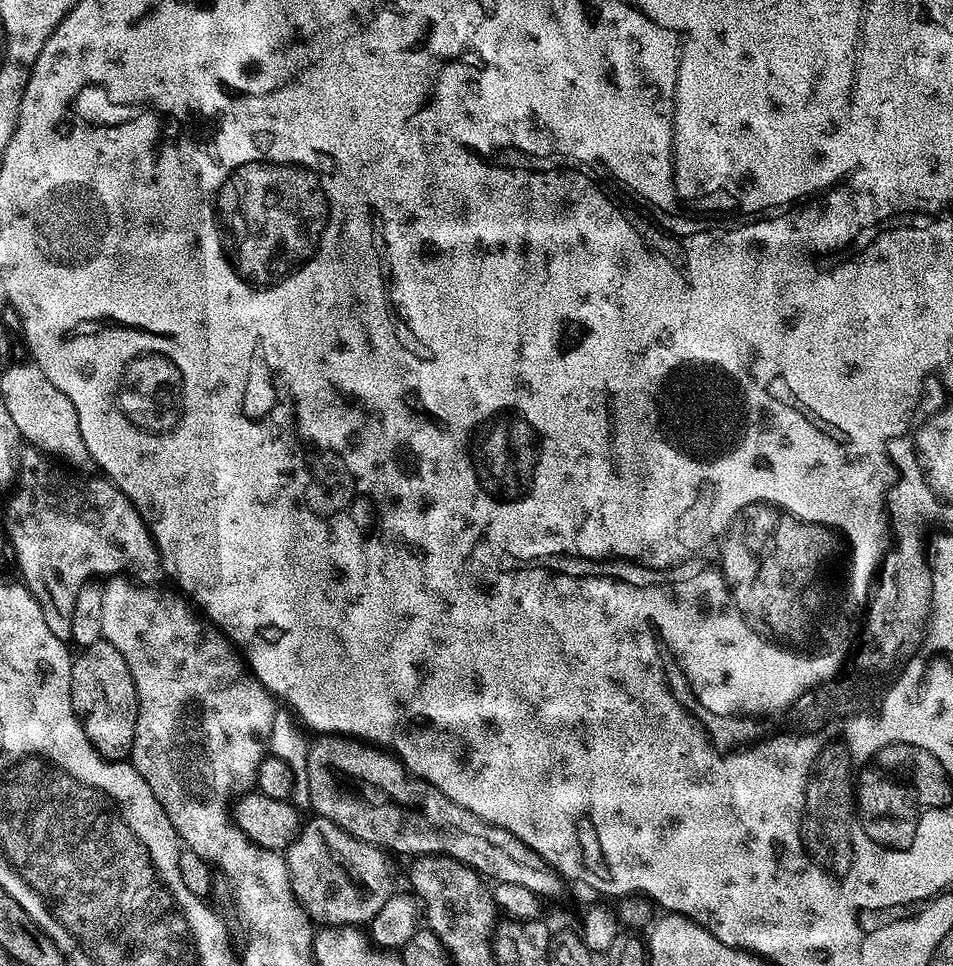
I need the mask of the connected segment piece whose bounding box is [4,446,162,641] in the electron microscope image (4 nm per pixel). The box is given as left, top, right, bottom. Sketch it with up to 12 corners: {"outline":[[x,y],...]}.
{"outline":[[31,446],[4,512],[19,579],[68,640],[95,576],[162,576],[111,480]]}

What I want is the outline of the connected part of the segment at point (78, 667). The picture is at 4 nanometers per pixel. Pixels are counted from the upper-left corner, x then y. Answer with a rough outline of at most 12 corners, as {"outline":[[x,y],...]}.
{"outline":[[105,639],[72,662],[72,705],[97,752],[127,761],[130,666]]}

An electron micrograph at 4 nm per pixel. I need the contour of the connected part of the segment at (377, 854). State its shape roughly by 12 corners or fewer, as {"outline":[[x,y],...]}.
{"outline":[[313,815],[286,850],[316,926],[371,925],[394,894],[382,848]]}

